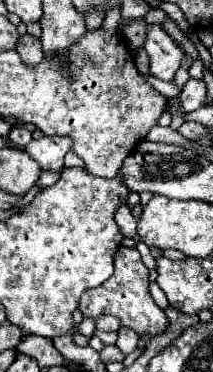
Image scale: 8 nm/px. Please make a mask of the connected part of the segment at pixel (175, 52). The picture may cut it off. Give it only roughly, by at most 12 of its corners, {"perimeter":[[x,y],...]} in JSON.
{"perimeter":[[147,25],[149,75],[173,81],[185,53],[161,25]]}

